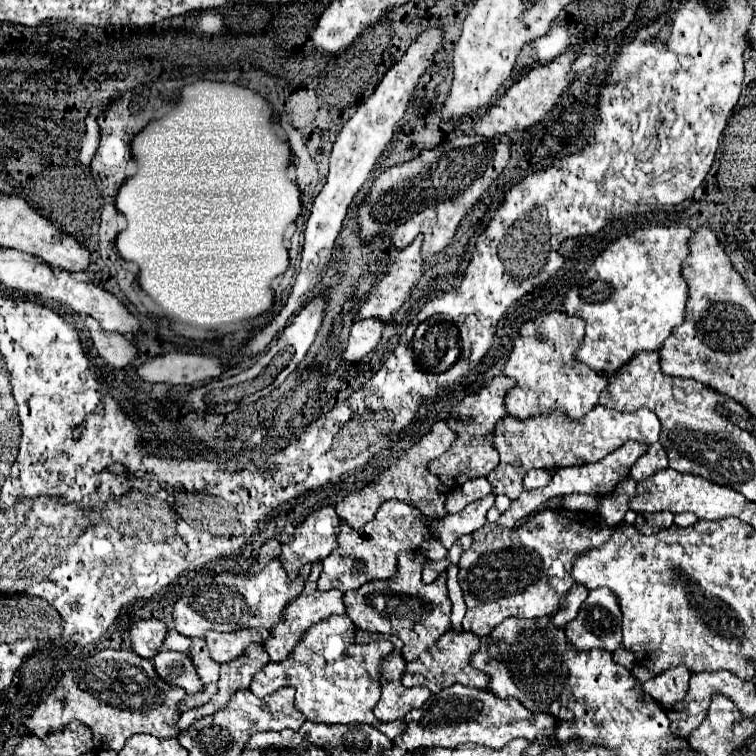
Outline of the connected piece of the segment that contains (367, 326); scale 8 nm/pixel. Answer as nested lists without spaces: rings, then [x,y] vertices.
[[[360,319],[352,325],[348,347],[344,349],[342,357],[346,361],[360,361],[366,357],[382,339],[382,331],[386,327],[386,321],[382,319]]]

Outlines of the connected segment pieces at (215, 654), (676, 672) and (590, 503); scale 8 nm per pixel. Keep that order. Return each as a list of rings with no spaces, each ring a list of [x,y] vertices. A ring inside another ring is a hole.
[[[242,629],[236,633],[218,633],[218,631],[208,631],[206,633],[206,645],[210,651],[210,657],[218,663],[226,663],[230,659],[236,659],[246,651],[252,643],[264,643],[272,635],[270,631],[250,631]]]
[[[674,667],[666,673],[648,679],[644,683],[644,691],[658,703],[670,705],[682,699],[682,695],[686,695],[688,679],[690,679],[690,671],[686,671],[686,667]]]
[[[566,495],[566,497],[562,497],[562,507],[570,509],[570,511],[594,513],[594,511],[598,511],[598,501],[592,495]]]

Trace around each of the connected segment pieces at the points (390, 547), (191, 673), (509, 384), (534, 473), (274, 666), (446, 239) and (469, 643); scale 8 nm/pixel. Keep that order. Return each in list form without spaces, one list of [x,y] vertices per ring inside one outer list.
[[[490,493],[482,499],[466,505],[462,511],[448,515],[442,521],[432,521],[432,519],[424,517],[422,511],[418,511],[412,505],[406,505],[402,501],[386,501],[378,509],[374,521],[366,523],[358,531],[348,527],[344,521],[340,521],[338,549],[322,561],[318,589],[320,591],[328,591],[328,589],[350,591],[350,589],[358,589],[364,583],[374,581],[374,579],[390,579],[392,575],[398,573],[398,567],[396,567],[398,553],[420,549],[420,545],[424,541],[440,541],[446,549],[450,549],[456,539],[486,525],[486,521],[488,521],[486,513],[492,505],[494,505],[494,495]]]
[[[160,651],[154,657],[154,667],[168,683],[184,687],[190,695],[204,689],[202,679],[196,673],[196,667],[188,653],[180,651]]]
[[[502,375],[502,377],[494,377],[490,381],[486,381],[486,387],[482,387],[476,395],[468,395],[464,397],[464,401],[460,405],[456,405],[454,413],[450,413],[448,425],[452,431],[458,433],[454,445],[450,447],[450,451],[446,451],[442,457],[430,461],[430,471],[434,471],[442,483],[446,483],[446,477],[454,483],[454,487],[460,487],[464,481],[468,479],[476,479],[476,477],[486,477],[490,471],[494,471],[494,467],[498,467],[500,459],[498,459],[498,451],[494,447],[494,427],[508,417],[506,405],[504,405],[504,397],[508,393],[508,389],[512,389],[516,383],[514,379]]]
[[[532,469],[524,477],[524,489],[536,489],[536,487],[548,485],[550,479],[554,477],[554,473],[556,473],[554,469]]]
[[[334,615],[306,631],[302,643],[294,647],[290,659],[282,663],[268,663],[254,675],[250,691],[256,697],[266,697],[284,685],[296,689],[296,709],[316,723],[368,723],[382,731],[386,737],[396,739],[406,731],[404,721],[382,723],[374,717],[372,709],[382,695],[382,663],[392,655],[390,641],[374,641],[366,645],[354,643],[354,623],[347,615]]]
[[[460,135],[452,137],[448,141],[442,141],[436,149],[424,151],[416,159],[390,167],[386,169],[372,185],[370,195],[364,199],[360,205],[360,217],[358,225],[362,229],[360,237],[362,239],[374,239],[380,233],[386,233],[392,237],[394,247],[404,249],[414,241],[418,233],[426,237],[426,255],[434,255],[442,251],[456,235],[456,229],[460,221],[466,217],[466,213],[474,207],[474,203],[484,195],[484,191],[490,187],[492,181],[498,179],[502,169],[506,167],[510,159],[510,149],[512,149],[512,139],[506,135],[498,135],[494,139],[486,139],[482,135]]]
[[[448,631],[446,635],[442,635],[442,639],[438,639],[438,643],[434,643],[434,647],[430,647],[430,651],[426,651],[426,655],[422,655],[422,659],[406,665],[404,687],[412,687],[412,683],[414,683],[414,687],[424,685],[432,693],[438,693],[442,689],[450,687],[452,683],[464,683],[470,687],[486,689],[486,675],[482,675],[482,671],[474,671],[474,667],[470,667],[470,663],[468,663],[468,657],[478,649],[478,643],[480,641],[474,633]]]

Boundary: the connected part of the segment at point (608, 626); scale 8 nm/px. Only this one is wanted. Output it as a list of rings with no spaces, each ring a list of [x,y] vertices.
[[[606,587],[594,589],[580,605],[576,619],[566,627],[566,637],[580,651],[604,649],[612,653],[622,639],[620,619],[622,613],[612,591]]]

